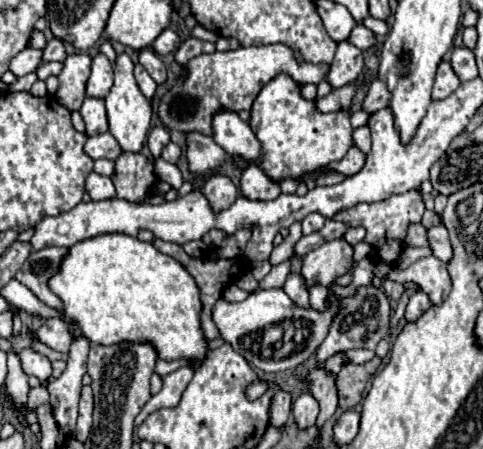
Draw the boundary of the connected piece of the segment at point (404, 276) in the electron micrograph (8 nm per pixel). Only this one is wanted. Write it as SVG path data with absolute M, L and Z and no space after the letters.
M436 256L422 258L414 262L412 266L408 266L406 270L390 270L388 278L400 284L404 282L418 284L420 290L424 290L430 302L436 306L440 306L448 298L448 292L452 288L446 264L440 262Z

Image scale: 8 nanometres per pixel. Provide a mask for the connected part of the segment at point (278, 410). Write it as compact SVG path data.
M280 390L270 406L270 422L272 424L284 424L286 416L288 416L288 404L290 404L290 394L286 394L284 390Z

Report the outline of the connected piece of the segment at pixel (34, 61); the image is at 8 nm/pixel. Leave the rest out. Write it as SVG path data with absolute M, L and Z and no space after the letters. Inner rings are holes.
M24 48L18 56L12 58L10 62L10 70L16 76L24 76L28 72L34 72L34 68L40 64L40 50L34 48Z

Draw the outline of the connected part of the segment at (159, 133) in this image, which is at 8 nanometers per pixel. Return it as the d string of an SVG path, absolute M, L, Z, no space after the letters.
M156 126L156 128L150 130L150 134L148 134L148 148L154 154L154 158L160 158L160 150L168 142L170 142L170 136L168 136L168 132L162 126Z

